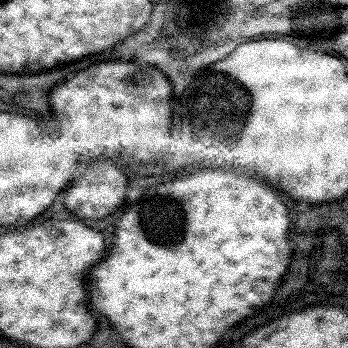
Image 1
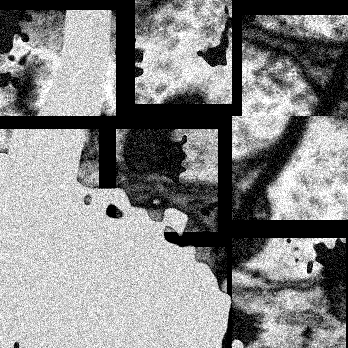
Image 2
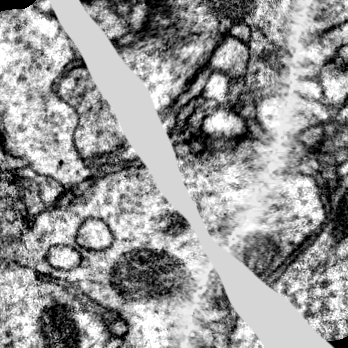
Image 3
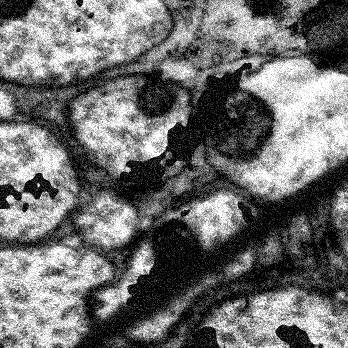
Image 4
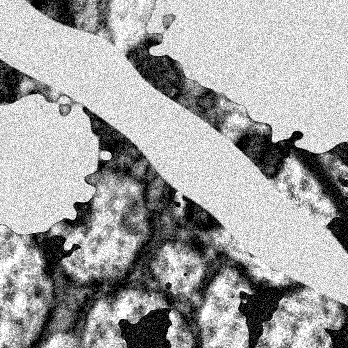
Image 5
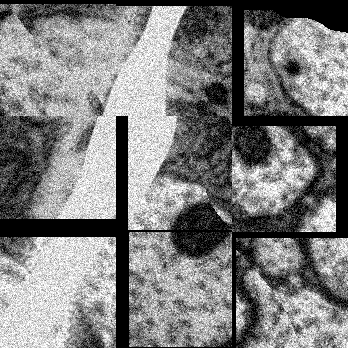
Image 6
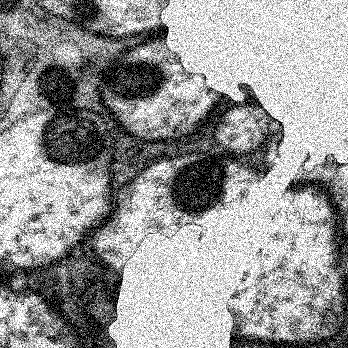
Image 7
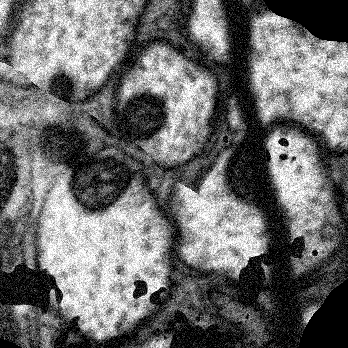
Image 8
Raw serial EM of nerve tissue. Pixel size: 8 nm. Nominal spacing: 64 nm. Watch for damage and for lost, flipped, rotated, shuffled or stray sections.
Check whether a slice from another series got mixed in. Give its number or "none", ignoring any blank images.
3

